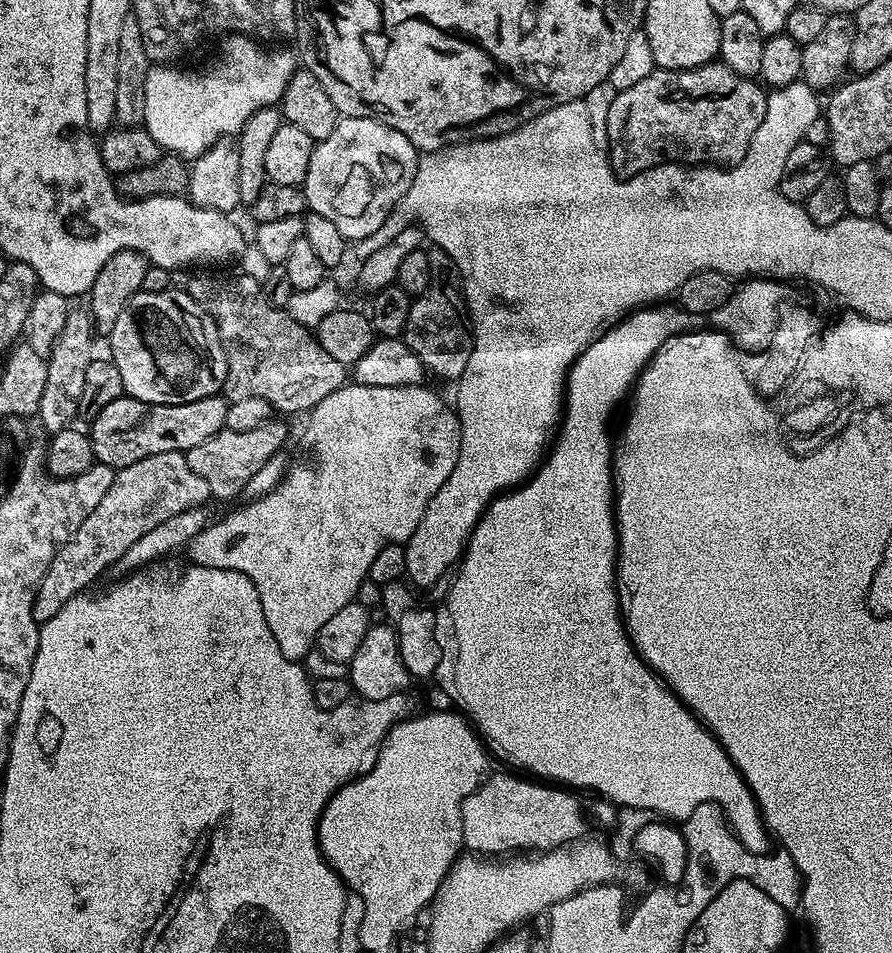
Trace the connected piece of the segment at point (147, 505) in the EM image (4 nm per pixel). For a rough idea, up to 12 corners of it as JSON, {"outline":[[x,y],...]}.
{"outline":[[183,452],[116,469],[90,518],[50,562],[47,623],[142,534],[207,505]]}

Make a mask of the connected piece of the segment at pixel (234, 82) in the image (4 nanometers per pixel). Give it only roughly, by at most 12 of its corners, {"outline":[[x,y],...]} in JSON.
{"outline":[[232,34],[201,72],[152,66],[143,127],[195,158],[281,103],[295,55]]}

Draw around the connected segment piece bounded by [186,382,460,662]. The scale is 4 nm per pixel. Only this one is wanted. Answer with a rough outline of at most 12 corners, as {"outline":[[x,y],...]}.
{"outline":[[345,383],[280,485],[209,523],[303,661],[450,478],[428,386]]}

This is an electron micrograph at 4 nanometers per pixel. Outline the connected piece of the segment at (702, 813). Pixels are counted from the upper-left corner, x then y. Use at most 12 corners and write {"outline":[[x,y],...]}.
{"outline":[[711,804],[683,821],[682,887],[704,908],[741,875],[792,904],[798,880],[780,850],[748,856]]}

